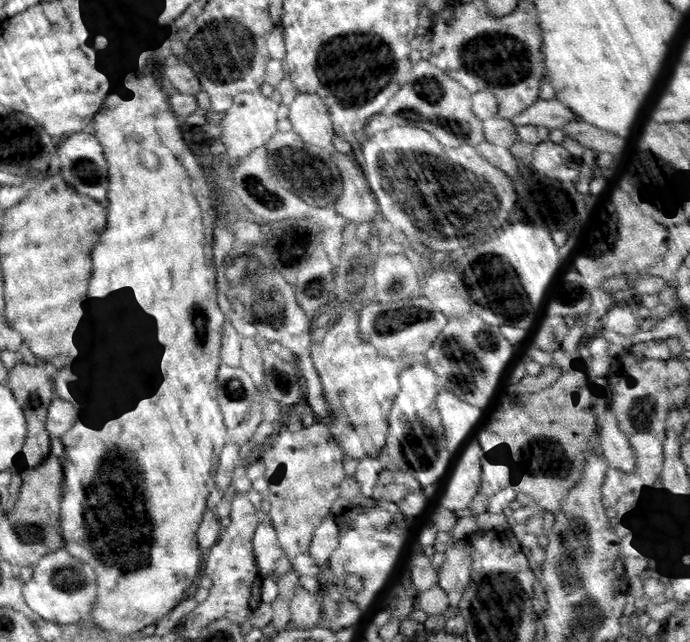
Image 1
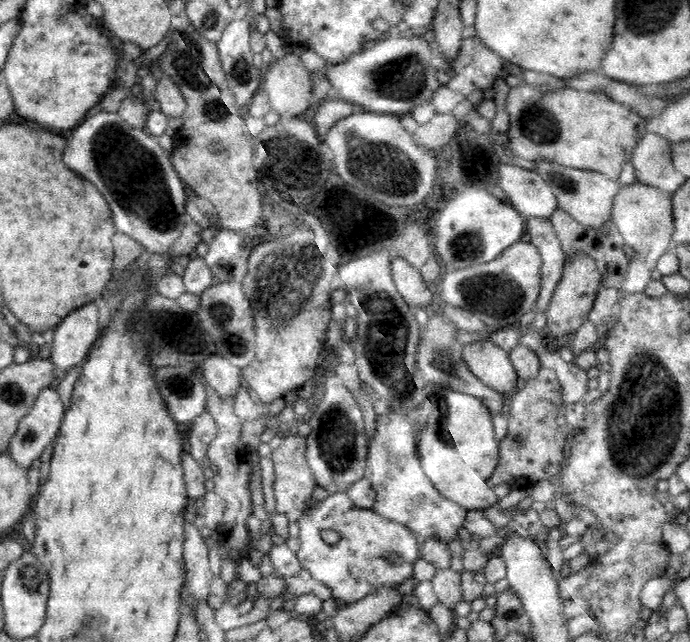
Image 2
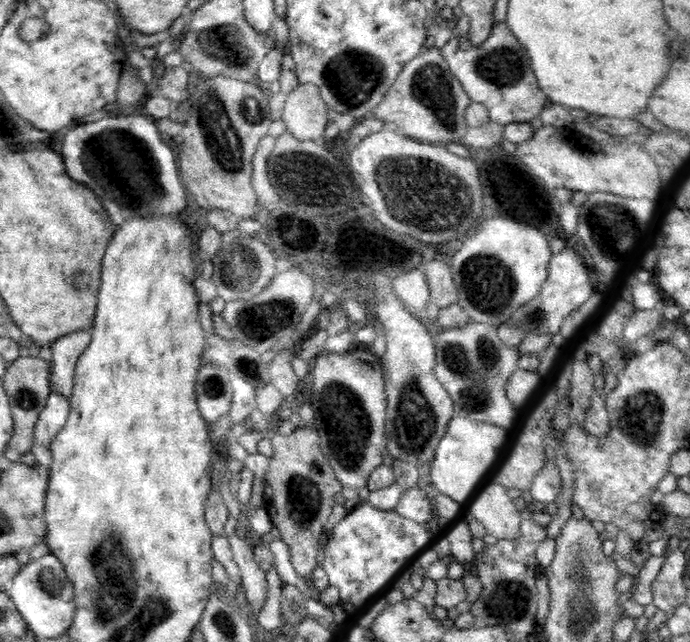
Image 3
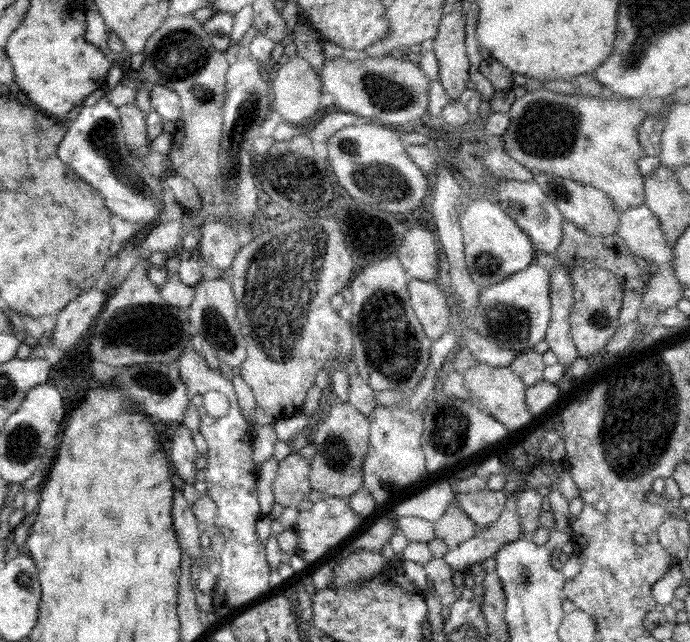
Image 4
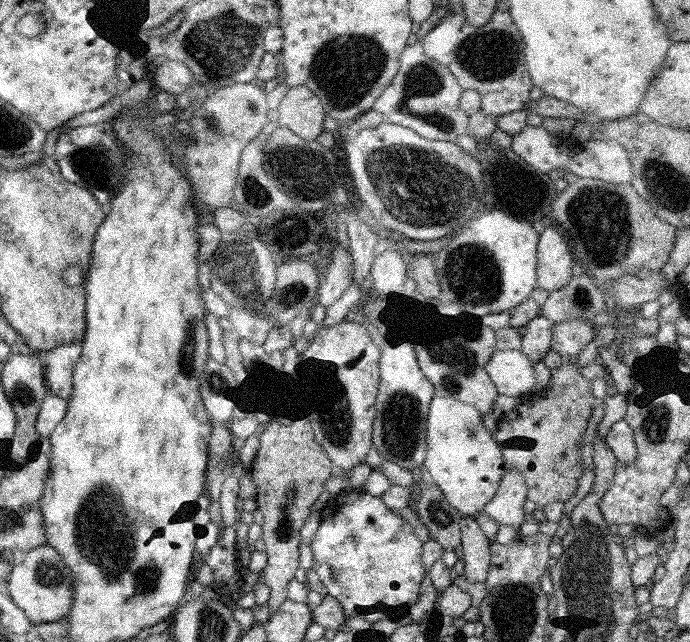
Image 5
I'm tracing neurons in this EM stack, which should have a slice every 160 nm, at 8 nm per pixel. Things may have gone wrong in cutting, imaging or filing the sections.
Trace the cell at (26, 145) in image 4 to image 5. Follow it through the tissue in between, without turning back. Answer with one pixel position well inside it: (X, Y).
(40, 224)

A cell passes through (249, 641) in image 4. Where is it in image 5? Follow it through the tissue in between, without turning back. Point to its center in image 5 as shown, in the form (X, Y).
(287, 628)

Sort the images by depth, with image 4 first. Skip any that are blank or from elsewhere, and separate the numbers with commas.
4, 2, 3, 5, 1

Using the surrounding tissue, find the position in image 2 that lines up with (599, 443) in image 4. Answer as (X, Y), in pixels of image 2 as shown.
(602, 447)

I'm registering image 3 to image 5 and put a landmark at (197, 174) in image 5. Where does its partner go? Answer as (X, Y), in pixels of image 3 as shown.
(204, 180)

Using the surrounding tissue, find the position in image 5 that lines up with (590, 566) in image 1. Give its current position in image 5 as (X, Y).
(601, 572)

